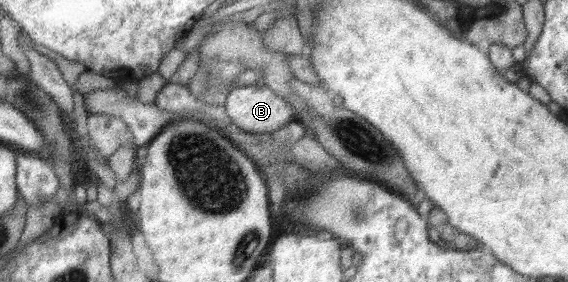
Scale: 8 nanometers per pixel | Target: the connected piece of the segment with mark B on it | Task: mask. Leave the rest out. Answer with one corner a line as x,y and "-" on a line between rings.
267,85
235,88
226,105
230,118
246,132
272,133
297,119
292,104

